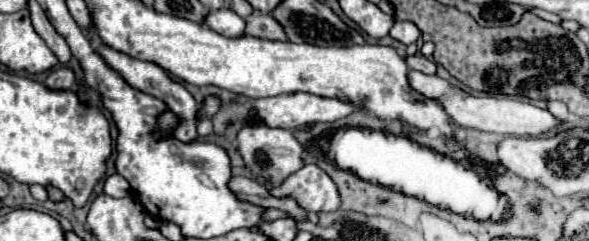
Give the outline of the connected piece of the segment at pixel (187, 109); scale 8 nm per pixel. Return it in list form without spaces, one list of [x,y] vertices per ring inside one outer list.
[[[99,43],[95,51],[103,57],[103,61],[105,61],[113,71],[117,71],[117,73],[123,77],[123,81],[125,81],[127,85],[131,85],[131,87],[137,89],[137,91],[143,91],[143,93],[149,93],[149,95],[161,99],[171,111],[175,111],[175,113],[181,117],[181,123],[179,123],[179,127],[177,127],[177,131],[175,131],[175,137],[177,137],[179,141],[189,143],[189,141],[195,141],[195,139],[197,139],[197,131],[195,131],[195,109],[197,109],[197,101],[193,99],[193,95],[191,95],[181,83],[169,79],[167,73],[165,73],[159,65],[153,65],[153,63],[141,61],[141,59],[133,59],[133,57],[129,57],[129,55],[117,51],[117,49],[109,49],[105,43]]]

